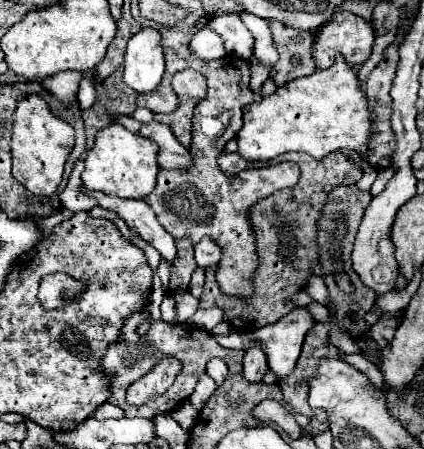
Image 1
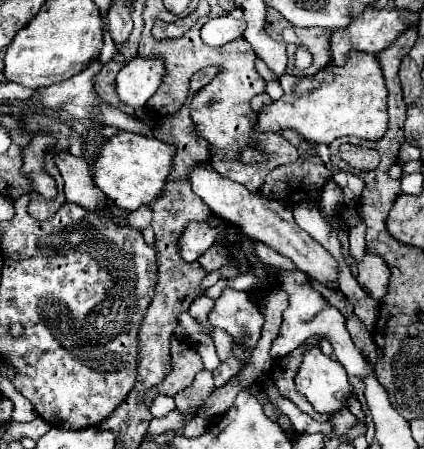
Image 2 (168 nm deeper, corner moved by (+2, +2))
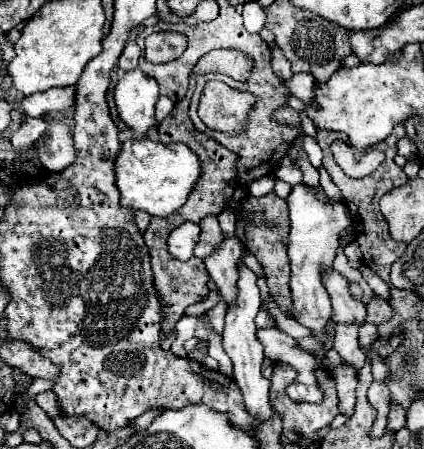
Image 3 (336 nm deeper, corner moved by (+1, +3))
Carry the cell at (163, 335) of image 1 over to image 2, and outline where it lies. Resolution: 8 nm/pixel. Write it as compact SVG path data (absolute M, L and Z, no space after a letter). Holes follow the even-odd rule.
M172 337L172 363L174 363L172 373L168 373L166 381L162 381L158 387L152 389L152 393L146 401L148 405L154 401L154 397L158 393L176 395L176 393L184 391L186 387L192 385L194 375L202 369L200 355L190 345L186 345L186 341L176 339L176 337Z

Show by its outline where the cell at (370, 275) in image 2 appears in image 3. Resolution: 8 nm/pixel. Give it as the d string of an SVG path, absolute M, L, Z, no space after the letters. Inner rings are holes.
M373 294L373 298L365 306L367 306L367 322L381 324L381 322L385 322L393 316L393 310L391 310L389 302L385 298L377 296L377 294Z

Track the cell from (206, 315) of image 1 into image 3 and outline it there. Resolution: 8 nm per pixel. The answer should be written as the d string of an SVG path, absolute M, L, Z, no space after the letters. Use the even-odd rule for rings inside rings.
M225 238L223 244L211 256L207 256L203 260L211 280L215 282L217 290L221 292L227 308L231 304L235 304L235 296L239 292L239 288L237 288L237 278L239 278L237 262L241 258L241 250L243 250L243 246L237 238Z

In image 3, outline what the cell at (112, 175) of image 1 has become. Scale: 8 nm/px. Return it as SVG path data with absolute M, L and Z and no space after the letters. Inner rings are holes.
M151 138L127 140L115 158L115 184L121 192L121 204L133 210L145 210L151 216L169 216L177 212L199 178L199 160L183 142L155 142Z

